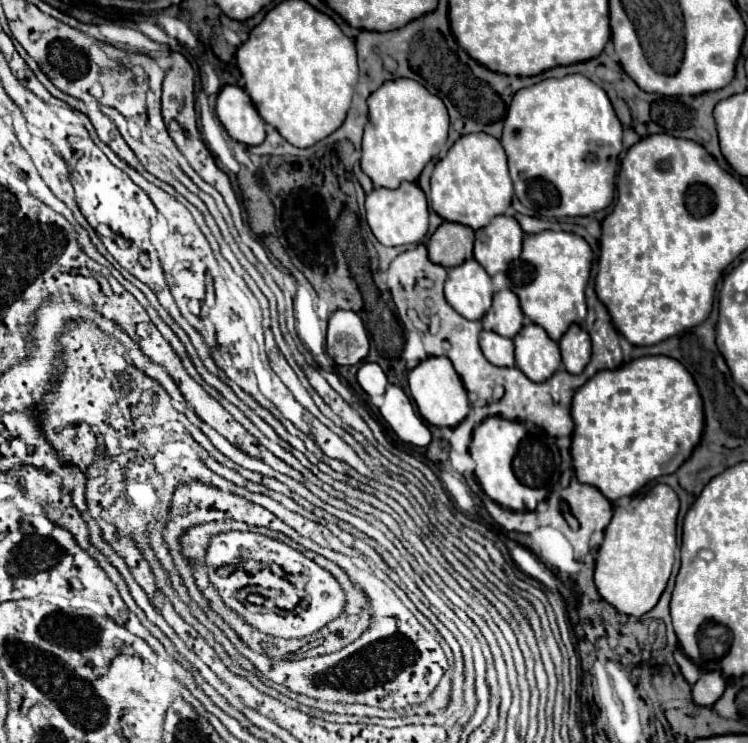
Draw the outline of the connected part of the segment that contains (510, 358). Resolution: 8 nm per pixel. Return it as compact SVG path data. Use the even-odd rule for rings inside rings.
M494 331L480 333L480 347L484 357L498 367L514 367L514 343Z

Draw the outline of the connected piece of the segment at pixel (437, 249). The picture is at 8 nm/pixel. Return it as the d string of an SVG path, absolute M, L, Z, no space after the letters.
M444 221L428 241L428 257L442 267L456 267L472 259L474 231L466 225Z

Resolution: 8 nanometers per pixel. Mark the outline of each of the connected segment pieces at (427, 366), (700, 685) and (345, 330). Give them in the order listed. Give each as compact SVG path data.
M428 357L426 361L422 361L418 367L414 367L408 375L408 383L410 383L410 395L418 407L418 413L436 427L456 427L460 425L468 411L470 411L470 403L468 403L468 393L458 377L458 373L454 371L452 363L446 357Z
M720 671L702 673L698 683L692 687L692 699L698 707L712 707L724 693L726 679Z
M334 311L328 321L326 353L338 365L358 365L368 355L368 333L354 311Z

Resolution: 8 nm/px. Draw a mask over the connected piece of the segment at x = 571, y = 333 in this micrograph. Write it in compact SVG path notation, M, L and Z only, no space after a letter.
M572 325L558 341L558 345L566 371L580 375L590 361L590 335L580 325Z

